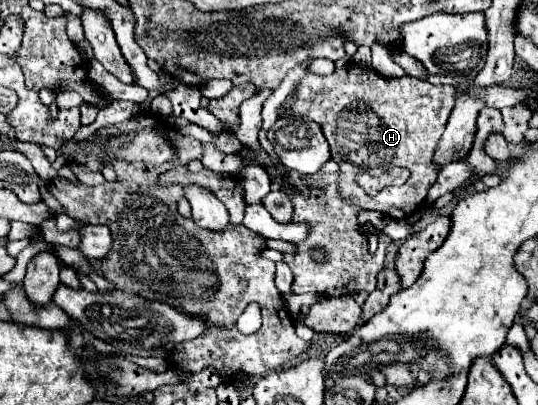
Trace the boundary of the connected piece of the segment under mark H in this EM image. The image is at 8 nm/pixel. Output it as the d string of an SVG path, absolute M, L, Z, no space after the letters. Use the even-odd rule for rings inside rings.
M348 63L342 69L336 69L332 75L326 75L326 77L306 73L290 95L290 109L280 107L278 113L282 117L290 117L290 119L308 117L310 121L316 121L322 127L324 137L330 143L332 159L340 165L340 171L344 177L344 181L340 181L340 195L346 201L352 201L352 203L360 205L362 209L380 211L390 219L404 219L424 203L428 189L436 181L438 167L432 161L432 153L436 149L436 141L444 133L444 127L448 123L454 101L456 101L456 87L452 87L452 85L444 85L444 87L430 85L426 81L420 81L420 79L414 79L408 75L404 75L400 79L386 79L386 77L380 77L370 67L362 69L360 65ZM390 167L408 167L411 173L410 178L405 184L385 188L374 197L368 197L354 181L356 173L360 173L360 171L378 175L378 173L382 173L382 169L390 169Z

